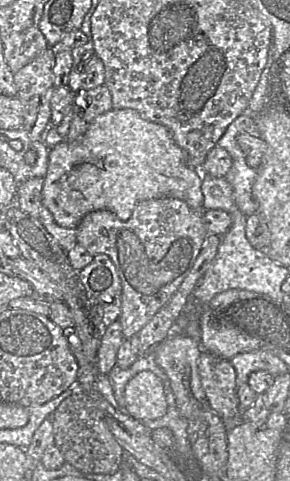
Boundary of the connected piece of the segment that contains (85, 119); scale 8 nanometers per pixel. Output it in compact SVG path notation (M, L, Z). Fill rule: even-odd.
M106 85L75 92L72 120L71 117L67 117L63 121L70 124L69 133L65 139L68 141L80 139L92 120L112 109L112 95Z

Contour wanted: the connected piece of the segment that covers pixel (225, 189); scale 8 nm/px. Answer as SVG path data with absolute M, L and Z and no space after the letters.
M202 174L201 191L203 194L203 209L235 211L237 205L233 197L233 190L224 178L214 178Z

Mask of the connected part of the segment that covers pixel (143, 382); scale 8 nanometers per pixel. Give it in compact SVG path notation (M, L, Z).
M141 371L133 376L124 390L123 410L139 421L163 417L168 404L160 378L150 371Z

